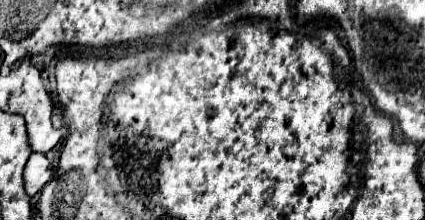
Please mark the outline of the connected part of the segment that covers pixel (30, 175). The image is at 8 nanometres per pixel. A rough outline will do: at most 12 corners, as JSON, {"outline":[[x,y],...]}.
{"outline":[[31,154],[25,192],[35,196],[51,178],[45,154]]}

